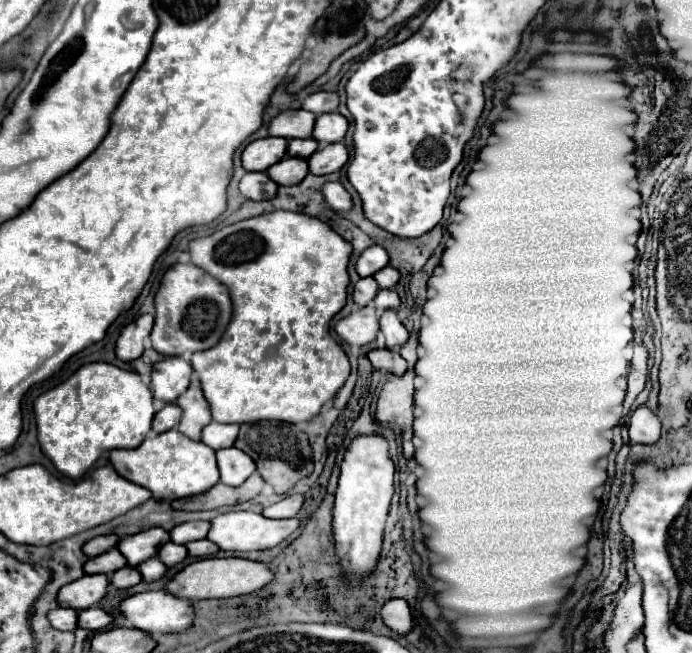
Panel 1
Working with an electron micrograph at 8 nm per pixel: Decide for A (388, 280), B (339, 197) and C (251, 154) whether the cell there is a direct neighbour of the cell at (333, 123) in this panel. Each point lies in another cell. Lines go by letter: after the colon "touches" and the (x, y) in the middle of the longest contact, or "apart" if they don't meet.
A: apart
B: apart
C: apart

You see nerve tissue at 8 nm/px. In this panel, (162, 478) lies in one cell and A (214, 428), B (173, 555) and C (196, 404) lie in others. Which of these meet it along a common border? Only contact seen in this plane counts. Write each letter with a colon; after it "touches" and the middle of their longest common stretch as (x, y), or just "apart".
A: touches (208, 445)
B: apart
C: touches (187, 435)

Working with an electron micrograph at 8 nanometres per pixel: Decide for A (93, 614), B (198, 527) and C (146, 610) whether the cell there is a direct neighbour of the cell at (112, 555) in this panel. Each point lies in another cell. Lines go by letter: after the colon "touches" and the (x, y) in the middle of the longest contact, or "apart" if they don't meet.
A: apart
B: apart
C: apart

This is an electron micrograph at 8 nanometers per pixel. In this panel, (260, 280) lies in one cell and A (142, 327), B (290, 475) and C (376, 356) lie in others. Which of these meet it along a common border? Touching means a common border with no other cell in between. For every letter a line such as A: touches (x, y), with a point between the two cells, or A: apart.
A: apart
B: touches (270, 419)
C: apart

